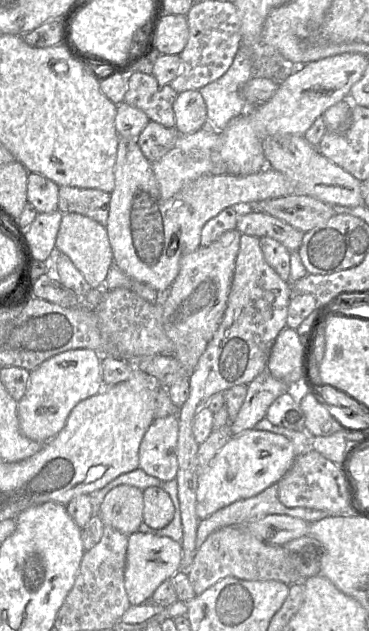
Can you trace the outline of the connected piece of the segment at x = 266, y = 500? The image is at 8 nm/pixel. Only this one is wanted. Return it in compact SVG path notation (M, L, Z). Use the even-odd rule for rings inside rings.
M272 484L262 492L250 498L238 500L200 520L196 548L198 549L206 538L215 530L256 521L270 514L288 515L305 520L308 523L319 521L329 516L329 513L306 507L286 507L278 498L278 484Z

